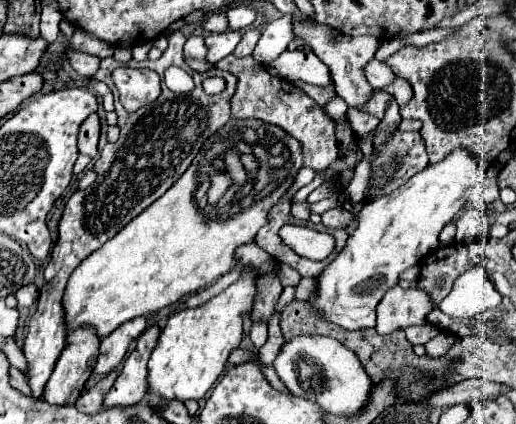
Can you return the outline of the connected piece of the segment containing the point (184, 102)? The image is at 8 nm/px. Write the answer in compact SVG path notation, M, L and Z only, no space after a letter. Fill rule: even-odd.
M181 29L167 31L167 49L163 51L161 59L157 61L141 61L137 63L135 59L127 63L127 67L147 67L159 73L163 77L163 71L171 65L177 65L185 69L193 79L195 79L195 91L189 95L175 95L163 85L161 97L151 103L141 107L137 113L127 113L123 105L115 97L115 113L119 117L119 129L121 137L115 145L105 145L101 151L97 165L93 165L99 173L97 181L87 187L87 189L77 189L71 199L67 201L63 219L59 223L59 241L53 247L51 261L45 267L45 285L41 287L39 301L37 301L37 311L29 321L27 327L27 337L23 345L23 355L27 359L27 383L31 389L33 399L41 399L43 387L61 355L65 349L65 319L63 319L63 309L61 309L61 297L65 291L65 285L69 281L69 275L75 271L75 267L89 257L93 251L97 251L103 243L107 243L111 237L119 233L121 227L125 227L133 217L137 217L143 209L147 209L153 201L157 201L191 165L195 155L199 153L201 145L229 121L229 99L235 93L237 79L229 71L219 71L213 69L209 73L197 73L187 67L183 61L183 45L187 37L183 35ZM207 77L223 77L225 79L225 89L217 95L207 95L201 87L201 83Z

